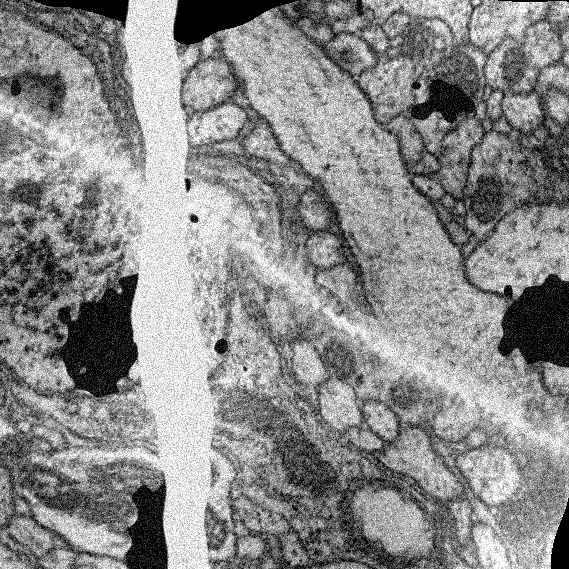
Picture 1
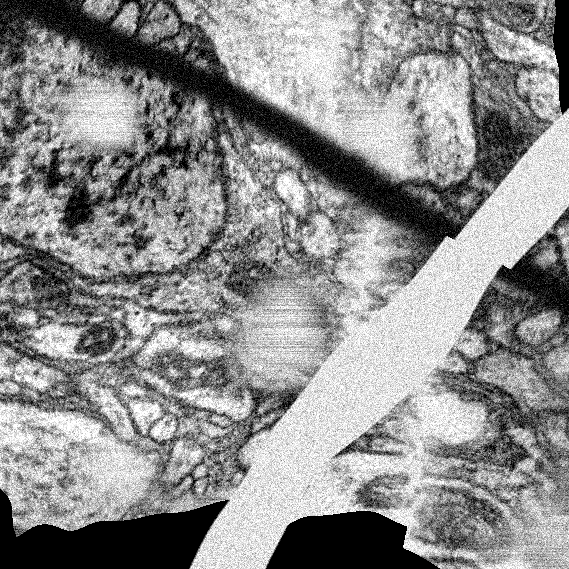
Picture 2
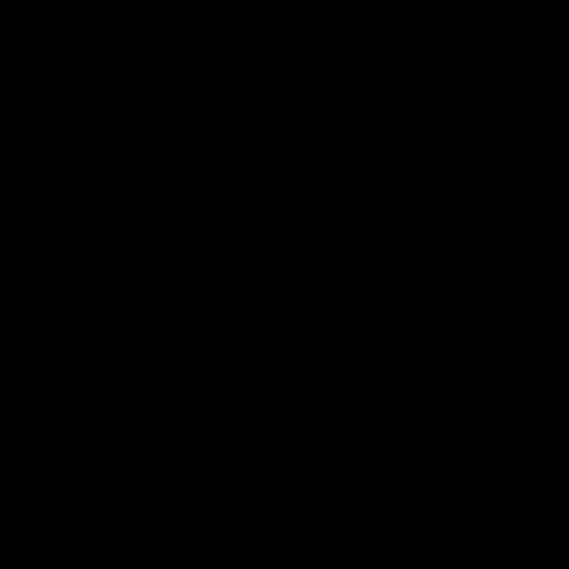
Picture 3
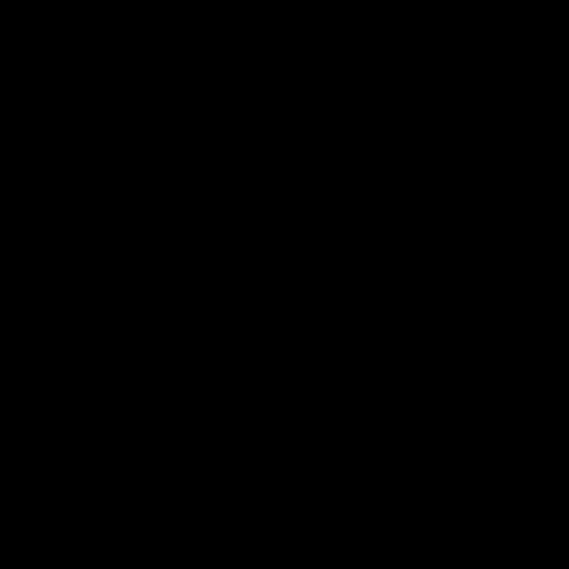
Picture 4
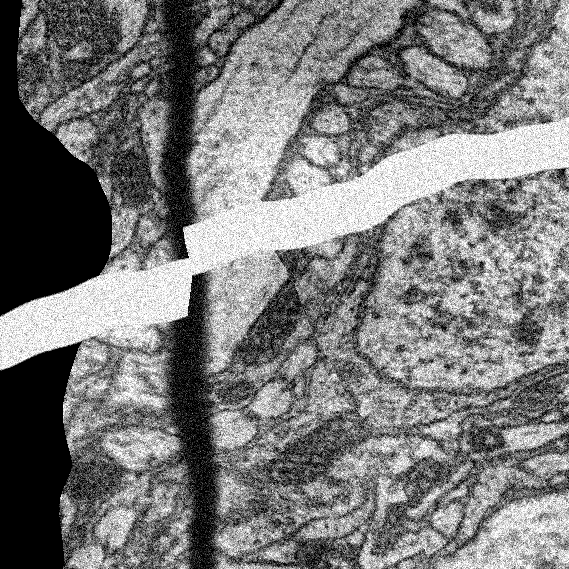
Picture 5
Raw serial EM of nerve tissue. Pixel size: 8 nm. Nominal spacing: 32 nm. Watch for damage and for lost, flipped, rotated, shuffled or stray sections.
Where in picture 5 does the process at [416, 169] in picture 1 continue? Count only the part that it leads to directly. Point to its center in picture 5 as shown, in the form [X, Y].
[204, 57]

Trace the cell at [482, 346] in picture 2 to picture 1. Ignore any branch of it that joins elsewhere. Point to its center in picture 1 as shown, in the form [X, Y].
[379, 419]

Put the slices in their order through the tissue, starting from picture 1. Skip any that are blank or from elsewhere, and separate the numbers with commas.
1, 5, 2

